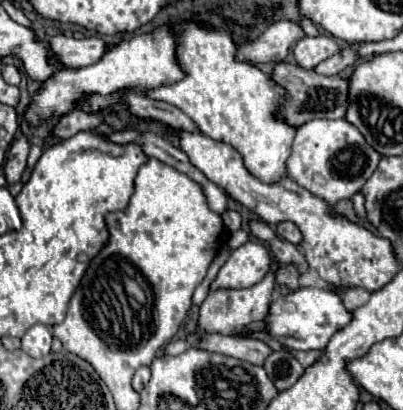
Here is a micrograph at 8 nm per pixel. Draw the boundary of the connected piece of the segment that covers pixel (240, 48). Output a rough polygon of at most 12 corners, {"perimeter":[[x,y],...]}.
{"perimeter":[[288,20],[236,42],[236,60],[282,62],[304,32]]}

